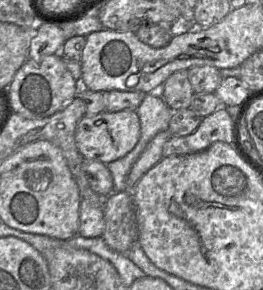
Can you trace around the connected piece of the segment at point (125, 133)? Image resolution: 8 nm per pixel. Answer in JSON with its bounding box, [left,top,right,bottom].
[75,110,140,164]

